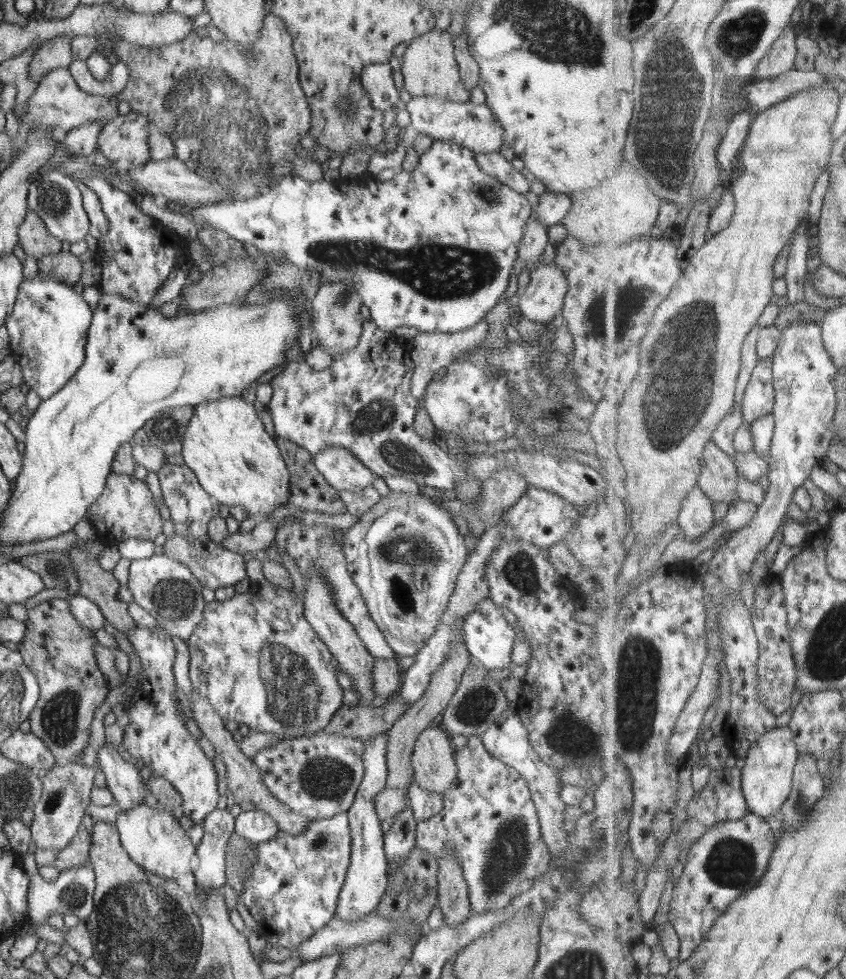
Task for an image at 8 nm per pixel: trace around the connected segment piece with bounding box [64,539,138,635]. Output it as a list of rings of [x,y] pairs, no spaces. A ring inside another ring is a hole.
[[[96,539],[85,541],[82,546],[81,541],[78,543],[80,547],[72,547],[69,551],[64,551],[67,561],[71,563],[71,567],[77,578],[77,583],[79,584],[78,594],[94,602],[110,626],[117,628],[117,630],[124,632],[126,635],[130,631],[134,632],[138,628],[138,624],[130,617],[127,602],[119,599],[118,589],[120,583],[111,571],[104,570],[100,566],[99,556],[102,554],[104,546]]]

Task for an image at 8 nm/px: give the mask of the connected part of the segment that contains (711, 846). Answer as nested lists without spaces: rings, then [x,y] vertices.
[[[751,811],[744,820],[722,822],[692,848],[671,901],[671,921],[683,940],[681,960],[692,958],[704,940],[708,940],[707,934],[714,929],[719,918],[748,894],[748,890],[762,884],[779,848],[778,836],[768,819]]]

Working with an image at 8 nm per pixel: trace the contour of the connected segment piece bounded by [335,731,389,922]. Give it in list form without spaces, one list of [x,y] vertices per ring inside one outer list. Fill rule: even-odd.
[[[380,731],[365,740],[363,781],[356,791],[352,806],[346,813],[352,838],[352,854],[344,887],[340,890],[338,901],[336,902],[337,909],[335,914],[337,919],[343,921],[357,921],[365,917],[368,912],[376,910],[387,888],[387,868],[389,864],[385,856],[381,821],[378,819],[375,810],[375,798],[386,787],[388,739],[387,731]]]

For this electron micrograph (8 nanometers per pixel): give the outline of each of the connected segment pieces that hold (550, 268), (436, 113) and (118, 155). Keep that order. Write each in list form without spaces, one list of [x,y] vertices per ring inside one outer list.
[[[539,263],[531,271],[530,282],[519,296],[520,313],[534,322],[548,324],[559,320],[568,292],[564,271],[555,263]]]
[[[417,96],[407,103],[411,125],[430,138],[464,146],[476,153],[496,153],[504,144],[504,129],[486,104],[459,103],[446,97]]]
[[[130,111],[106,123],[98,135],[97,148],[116,171],[128,171],[150,160],[148,138],[154,130],[144,113]]]

